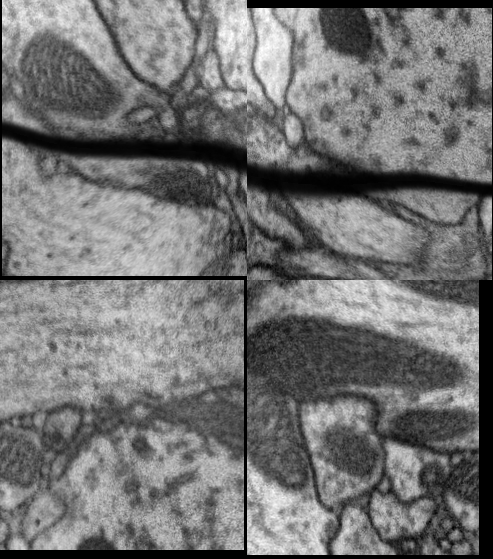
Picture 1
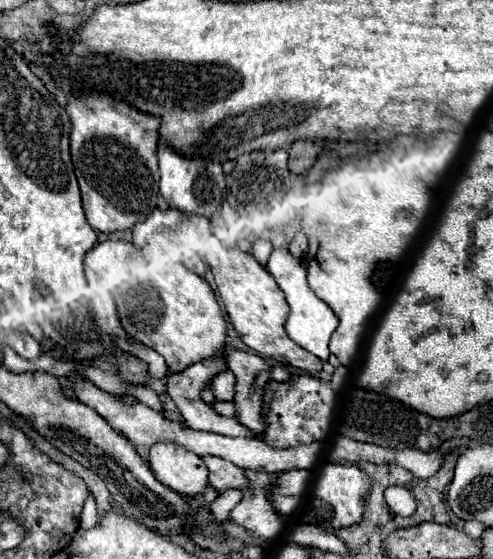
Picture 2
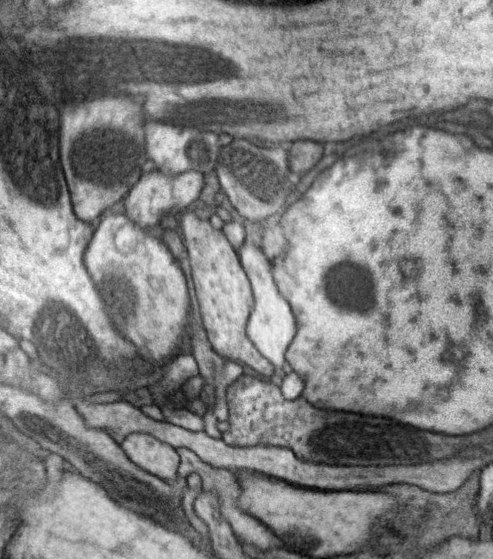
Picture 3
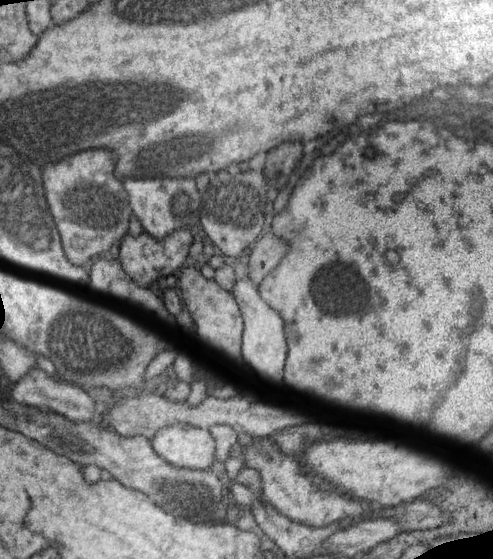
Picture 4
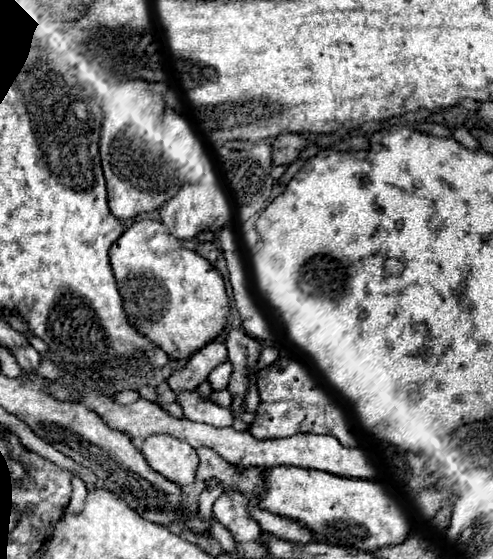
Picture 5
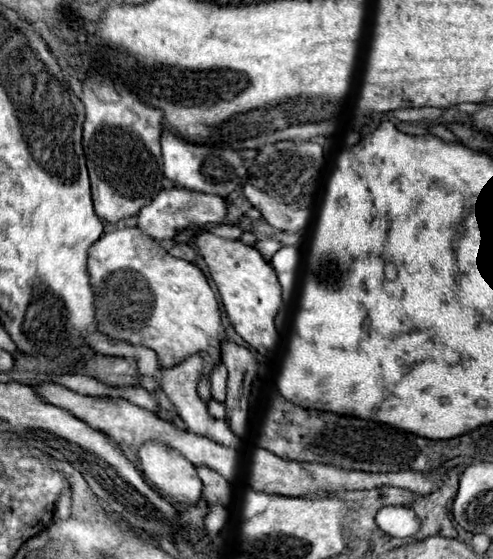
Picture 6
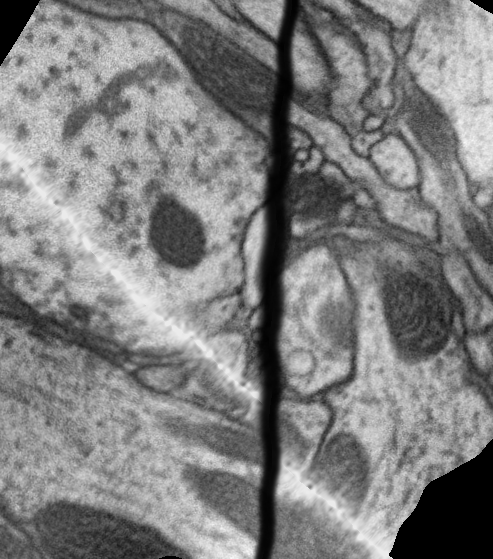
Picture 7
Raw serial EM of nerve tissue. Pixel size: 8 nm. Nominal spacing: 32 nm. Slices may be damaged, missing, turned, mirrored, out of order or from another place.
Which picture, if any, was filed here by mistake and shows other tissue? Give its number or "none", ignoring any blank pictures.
none

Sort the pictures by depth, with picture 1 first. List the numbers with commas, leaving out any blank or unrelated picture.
1, 4, 7, 3, 5, 2, 6

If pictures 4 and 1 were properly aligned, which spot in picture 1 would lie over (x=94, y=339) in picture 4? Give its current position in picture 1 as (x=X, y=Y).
(x=67, y=71)

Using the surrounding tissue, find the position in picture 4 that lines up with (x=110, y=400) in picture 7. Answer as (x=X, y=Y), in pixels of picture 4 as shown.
(x=299, y=102)

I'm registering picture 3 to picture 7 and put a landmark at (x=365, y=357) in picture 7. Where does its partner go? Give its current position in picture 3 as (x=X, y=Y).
(x=84, y=283)

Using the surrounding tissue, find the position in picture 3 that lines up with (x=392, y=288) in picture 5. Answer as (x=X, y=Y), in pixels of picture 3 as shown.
(x=411, y=294)

